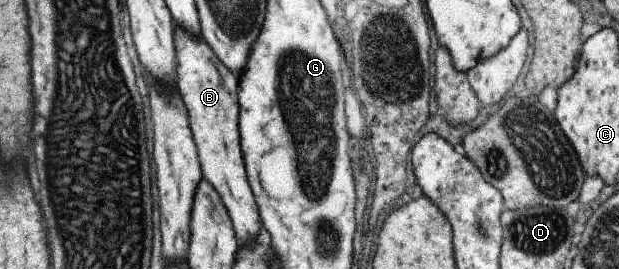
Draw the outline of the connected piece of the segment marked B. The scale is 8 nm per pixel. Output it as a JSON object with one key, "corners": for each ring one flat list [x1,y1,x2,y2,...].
{"corners":[[174,24,172,41,176,53,175,87,188,115,188,125,196,147,201,177,204,177,210,183,210,187,218,193,230,217,237,243,239,245,252,243,258,235,260,219,246,179,239,144,237,77,222,65,222,61,212,53,212,49,199,35,190,35]]}

